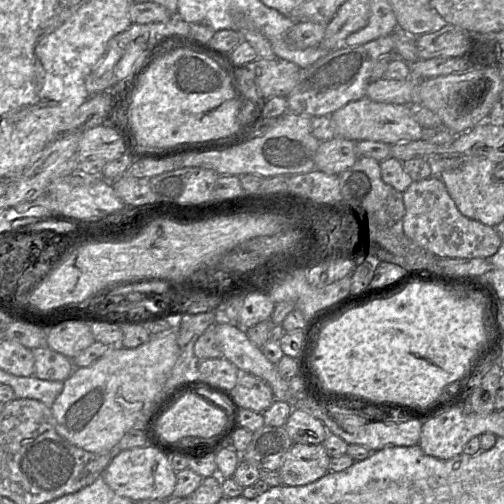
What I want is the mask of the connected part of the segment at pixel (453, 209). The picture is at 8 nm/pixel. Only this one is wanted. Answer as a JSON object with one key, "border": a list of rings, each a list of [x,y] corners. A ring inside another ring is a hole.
{"border":[[[440,177],[413,181],[403,192],[403,201],[402,231],[437,258],[489,258],[501,245],[494,227],[472,220],[458,210]]]}

